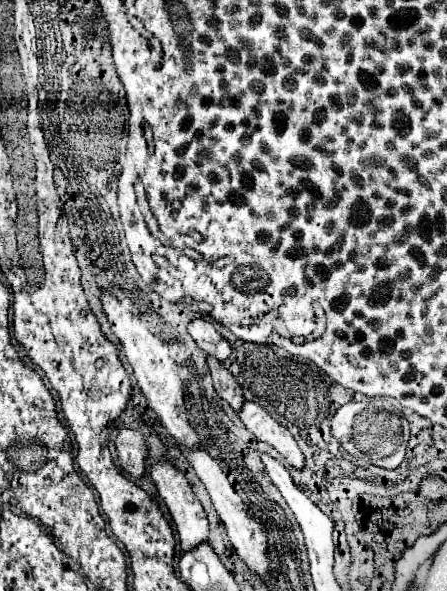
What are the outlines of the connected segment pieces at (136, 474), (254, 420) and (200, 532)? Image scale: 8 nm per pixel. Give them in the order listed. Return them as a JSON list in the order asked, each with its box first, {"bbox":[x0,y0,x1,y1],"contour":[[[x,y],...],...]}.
[{"bbox":[116,429,146,479],"contour":[[[122,429],[116,437],[116,451],[120,459],[120,467],[132,475],[134,479],[140,479],[146,473],[146,439],[140,431],[134,429]]]},{"bbox":[240,401,304,471],"contour":[[[246,401],[240,411],[240,419],[244,421],[246,429],[256,435],[258,441],[270,443],[286,459],[288,465],[292,465],[298,471],[304,469],[304,455],[298,443],[294,441],[292,433],[286,427],[282,427],[278,421],[274,421],[264,407]]]},{"bbox":[150,461,208,551],"contour":[[[160,461],[152,467],[150,471],[156,487],[158,487],[158,493],[160,497],[164,499],[170,515],[172,515],[172,521],[176,525],[176,531],[178,531],[178,537],[180,537],[180,547],[182,551],[192,551],[196,549],[200,543],[208,541],[208,519],[206,519],[206,513],[200,505],[200,501],[196,499],[192,487],[188,485],[184,473],[180,473],[172,463],[168,461]]]}]

